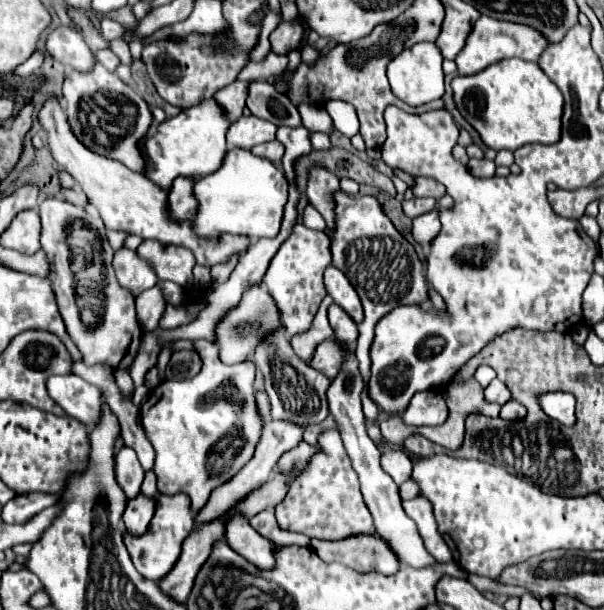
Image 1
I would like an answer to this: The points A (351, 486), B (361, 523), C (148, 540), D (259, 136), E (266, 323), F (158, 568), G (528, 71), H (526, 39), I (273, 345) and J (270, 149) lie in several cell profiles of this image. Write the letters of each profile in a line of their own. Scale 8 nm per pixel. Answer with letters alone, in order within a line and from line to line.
A B
C F
D
E
G
H
I
J

